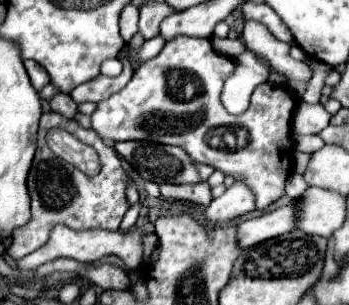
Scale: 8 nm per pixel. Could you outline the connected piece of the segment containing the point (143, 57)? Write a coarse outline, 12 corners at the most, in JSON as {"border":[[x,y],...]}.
{"border":[[161,36],[145,40],[135,54],[137,64],[155,58],[165,46]]}

